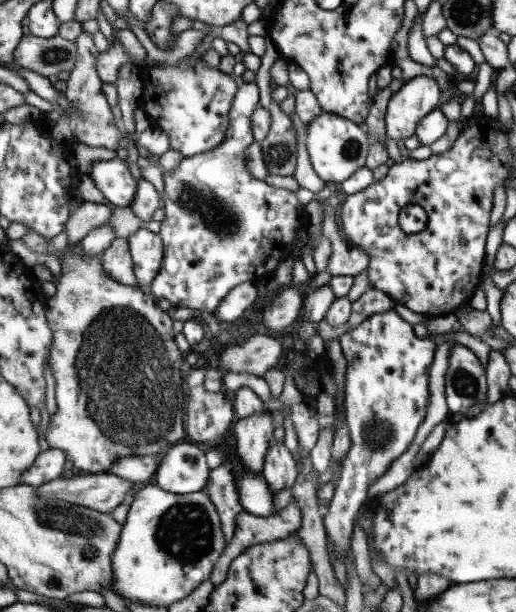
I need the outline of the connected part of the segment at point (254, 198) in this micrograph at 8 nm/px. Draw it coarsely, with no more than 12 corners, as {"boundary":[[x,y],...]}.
{"boundary":[[256,81],[225,142],[162,174],[147,287],[214,314],[272,277],[310,215],[255,177]]}

